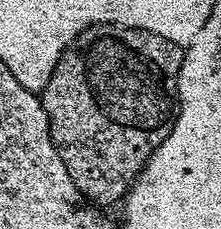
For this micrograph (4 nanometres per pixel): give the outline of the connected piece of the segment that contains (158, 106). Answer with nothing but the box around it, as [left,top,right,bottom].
[41,25,183,207]

